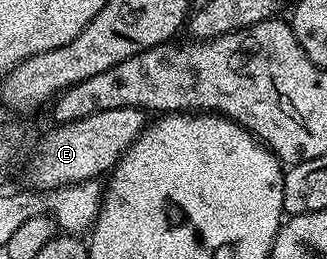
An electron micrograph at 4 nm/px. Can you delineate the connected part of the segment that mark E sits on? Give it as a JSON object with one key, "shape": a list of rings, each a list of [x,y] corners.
{"shape":[[[111,107],[111,111],[95,111],[95,115],[87,115],[78,121],[66,121],[58,124],[41,141],[41,150],[37,153],[38,190],[57,189],[65,185],[81,184],[84,181],[101,179],[117,166],[117,160],[127,152],[131,143],[139,139],[147,124],[147,113],[135,107]]]}

